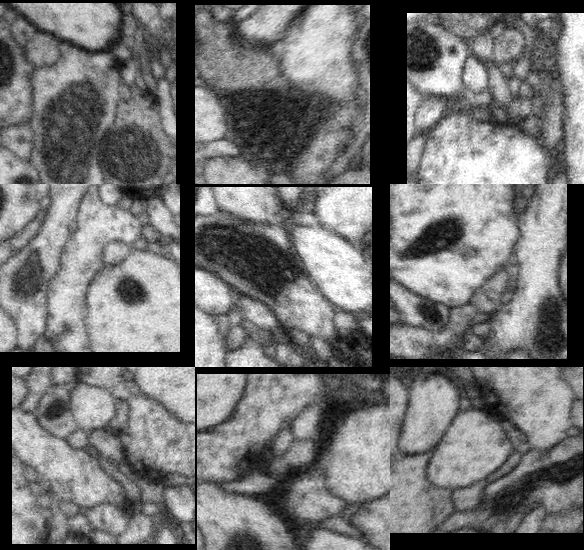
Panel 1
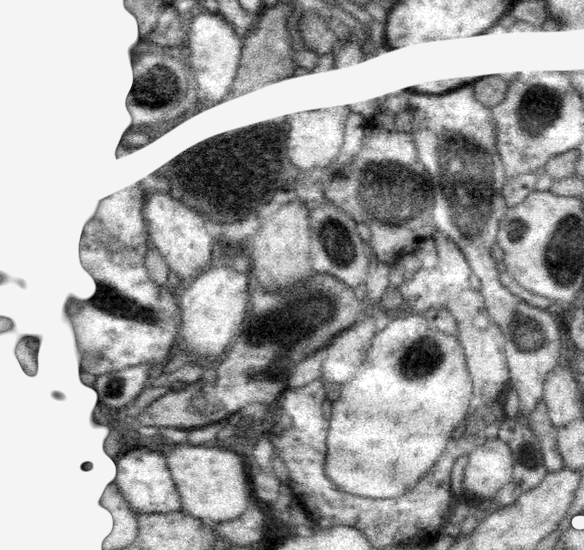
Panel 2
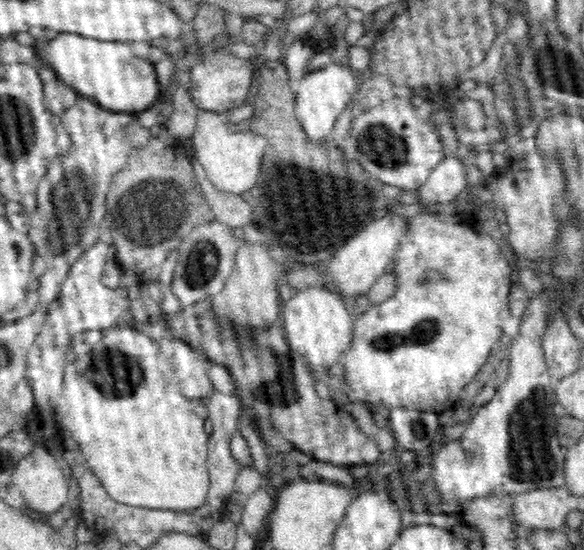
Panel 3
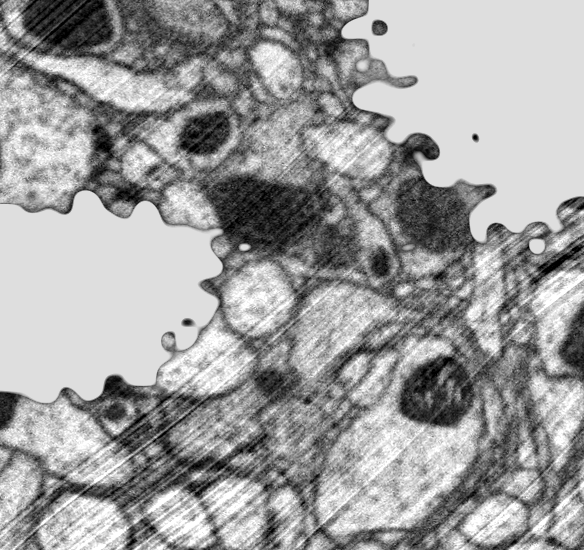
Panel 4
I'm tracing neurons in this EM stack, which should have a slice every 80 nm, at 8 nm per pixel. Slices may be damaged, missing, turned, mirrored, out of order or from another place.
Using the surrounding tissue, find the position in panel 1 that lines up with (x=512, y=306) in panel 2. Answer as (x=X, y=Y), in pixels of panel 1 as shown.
(x=38, y=256)

